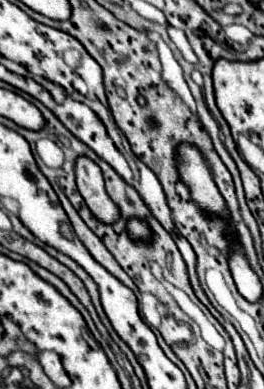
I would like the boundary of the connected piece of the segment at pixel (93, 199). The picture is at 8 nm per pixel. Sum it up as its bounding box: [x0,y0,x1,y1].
[75,156,120,224]

